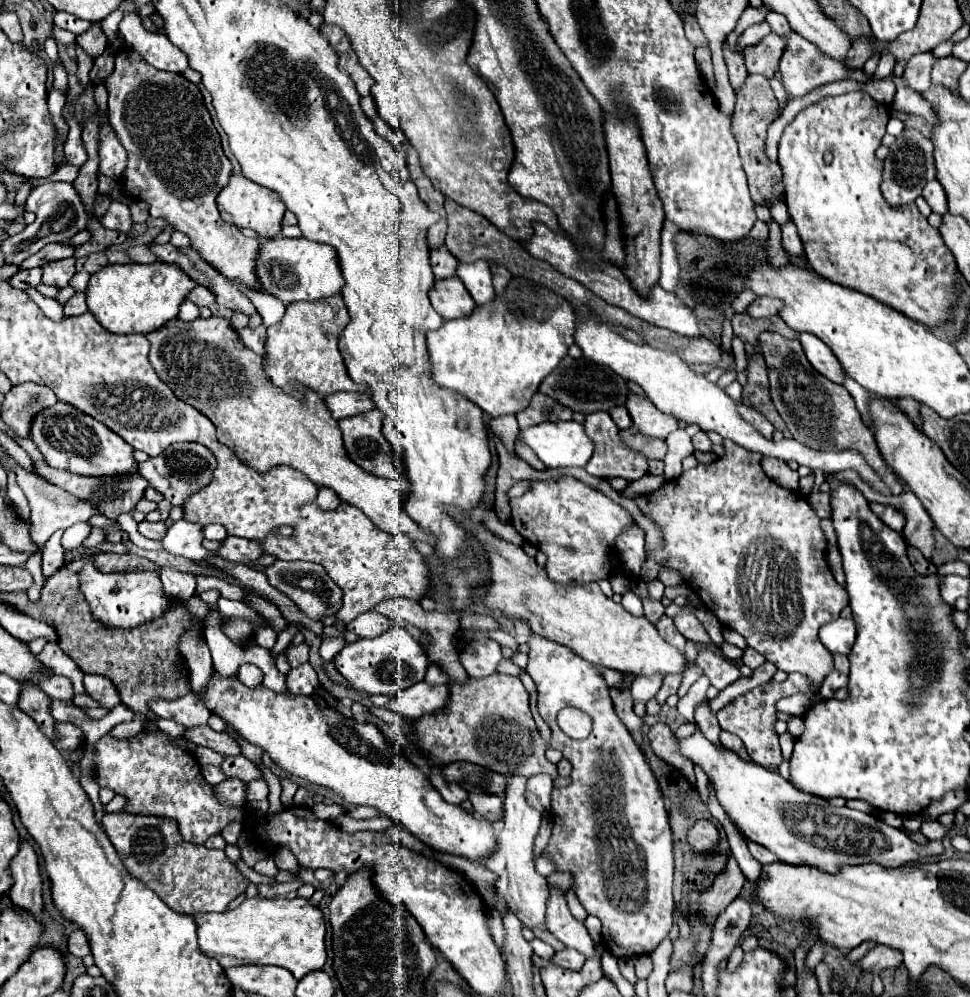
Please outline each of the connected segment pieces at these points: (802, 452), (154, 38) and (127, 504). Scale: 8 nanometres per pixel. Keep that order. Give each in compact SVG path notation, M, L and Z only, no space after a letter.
M576 307L578 323L576 323L574 339L576 339L576 345L580 345L580 349L584 351L584 357L592 359L594 363L602 363L602 365L610 367L624 379L636 381L642 387L642 391L646 393L646 397L660 411L664 411L676 419L684 419L686 423L698 423L702 431L714 431L720 437L732 439L740 447L744 447L748 451L762 453L766 457L776 457L782 461L794 459L800 465L806 465L810 469L818 467L824 473L838 473L838 471L852 469L872 489L876 489L884 495L892 495L892 493L888 493L888 487L880 481L880 477L872 471L872 467L864 461L864 457L858 451L816 451L816 449L810 449L794 439L782 439L778 443L774 439L762 439L762 435L758 431L754 431L754 427L750 427L738 415L736 403L716 383L710 383L704 375L696 375L684 361L680 361L676 357L676 353L660 351L660 349L648 347L646 343L630 343L622 335L614 333L610 323L606 323L604 319L596 321L596 319L588 319L588 315L590 315L590 309Z
M136 13L124 15L120 21L120 35L124 43L130 49L136 49L150 65L172 73L182 73L188 69L188 57L172 45L164 33L146 31Z
M34 461L32 463L34 471L44 477L48 483L60 485L64 491L72 493L74 497L78 497L80 501L88 501L92 503L102 515L106 515L108 519L116 519L122 513L130 513L134 511L136 503L144 497L144 491L148 487L148 481L138 473L132 471L128 475L106 475L106 477L86 477L86 475L76 475L70 471L60 471L60 469L52 469L48 467L44 461Z

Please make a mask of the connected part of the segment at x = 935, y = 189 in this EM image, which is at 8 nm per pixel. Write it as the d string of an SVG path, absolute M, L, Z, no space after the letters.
M930 181L930 183L924 187L922 197L926 199L926 203L930 205L930 209L932 209L934 213L940 213L940 215L942 215L944 211L948 211L946 195L944 195L944 189L940 187L938 181Z

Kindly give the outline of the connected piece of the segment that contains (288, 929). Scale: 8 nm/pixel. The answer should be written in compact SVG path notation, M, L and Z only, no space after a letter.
M244 899L236 909L224 913L198 913L194 915L198 949L208 957L214 957L224 969L236 967L232 963L290 963L290 973L302 979L314 969L322 969L326 963L326 923L318 907L306 899Z

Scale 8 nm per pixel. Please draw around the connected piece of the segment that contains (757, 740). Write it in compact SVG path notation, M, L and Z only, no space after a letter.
M790 673L788 679L782 681L782 683L770 681L766 685L760 685L760 687L740 695L740 697L736 697L726 707L722 707L716 713L718 723L720 723L722 729L726 729L730 733L736 733L744 741L746 751L748 751L748 755L750 755L750 759L754 763L776 769L782 763L782 751L780 751L780 745L778 745L778 733L774 731L774 721L776 721L776 713L778 713L776 703L778 703L778 699L794 695L794 693L798 693L802 689L810 689L810 683L800 673Z

